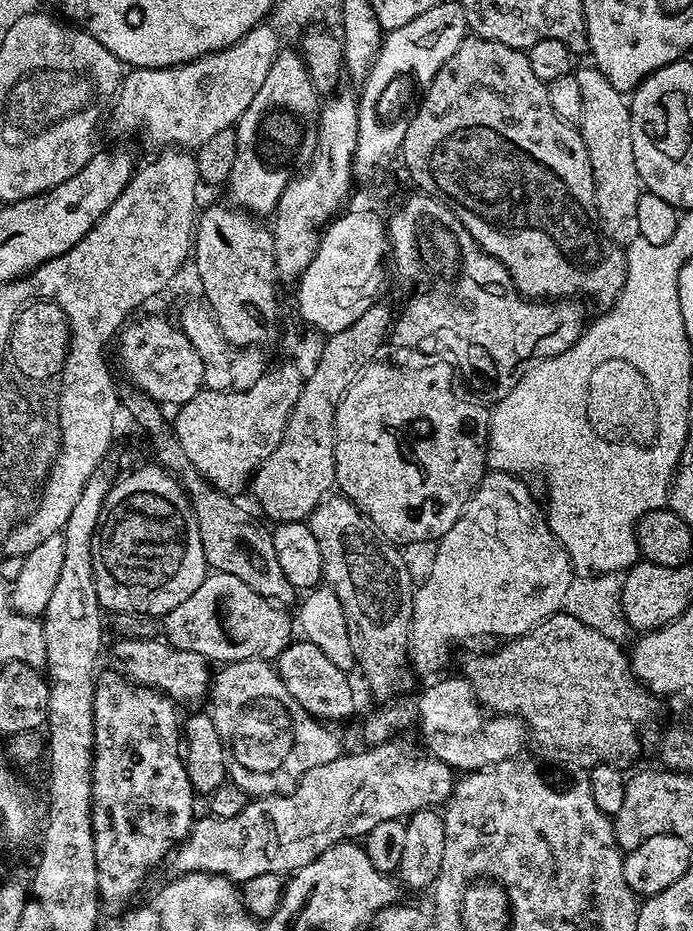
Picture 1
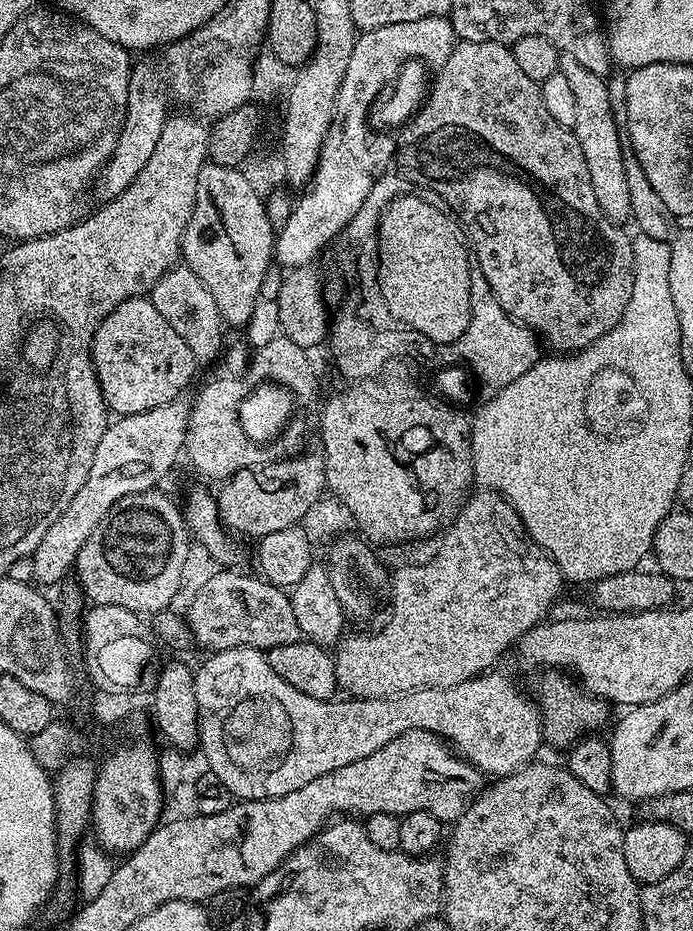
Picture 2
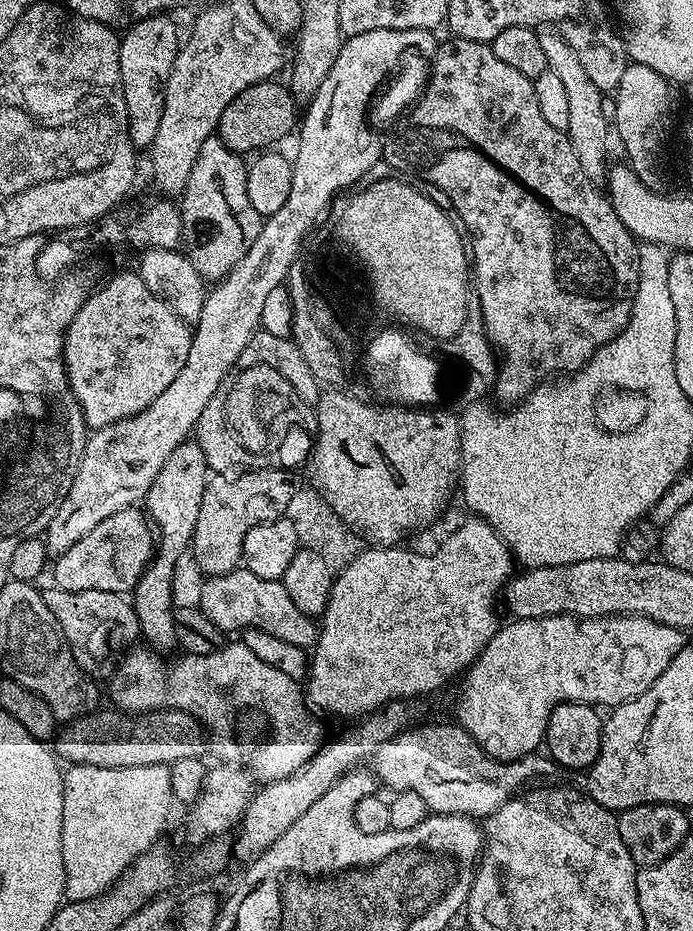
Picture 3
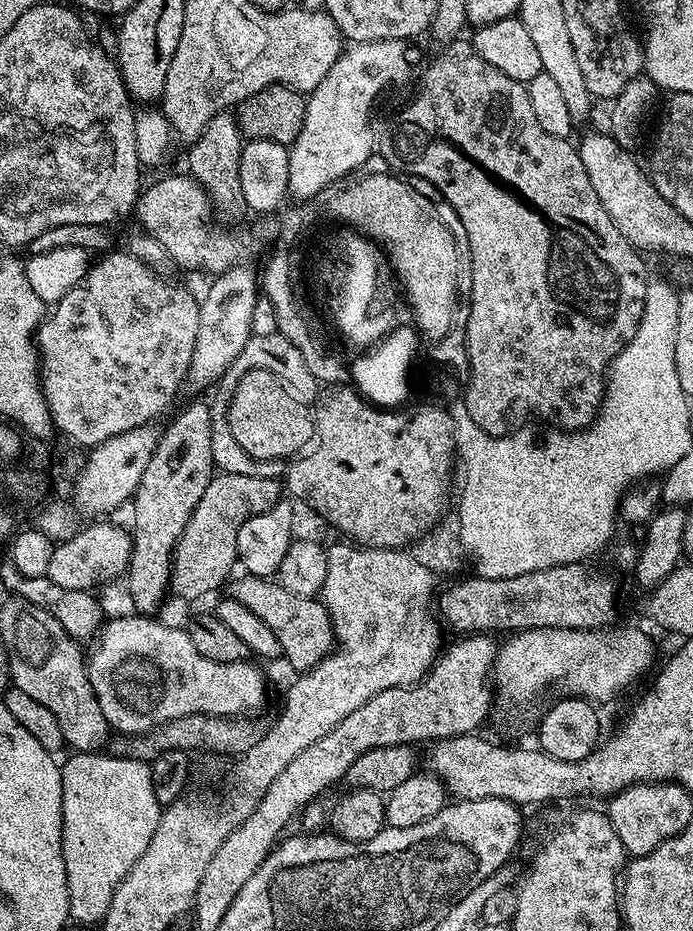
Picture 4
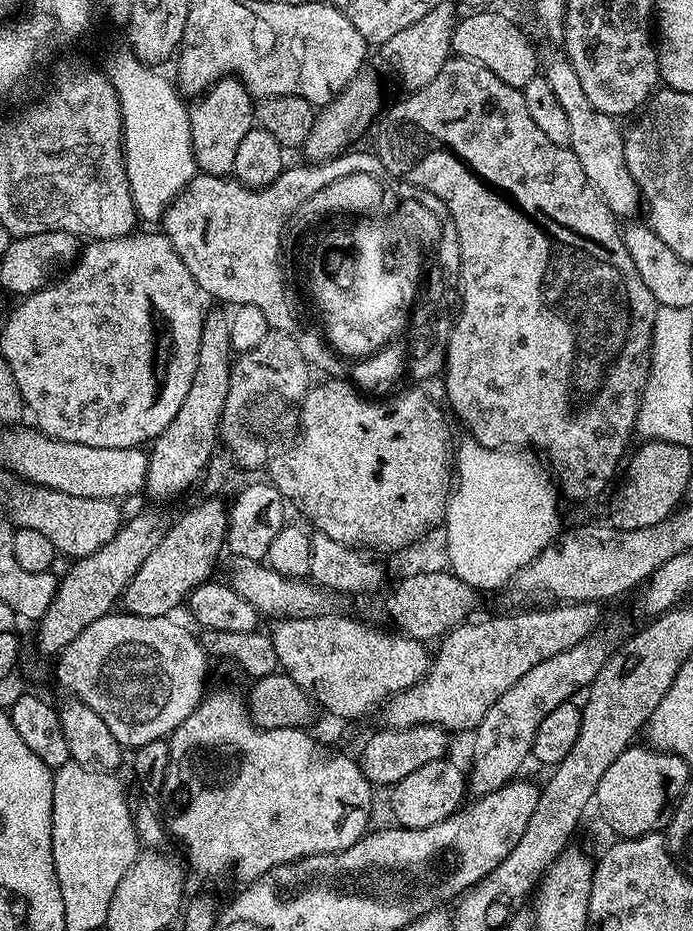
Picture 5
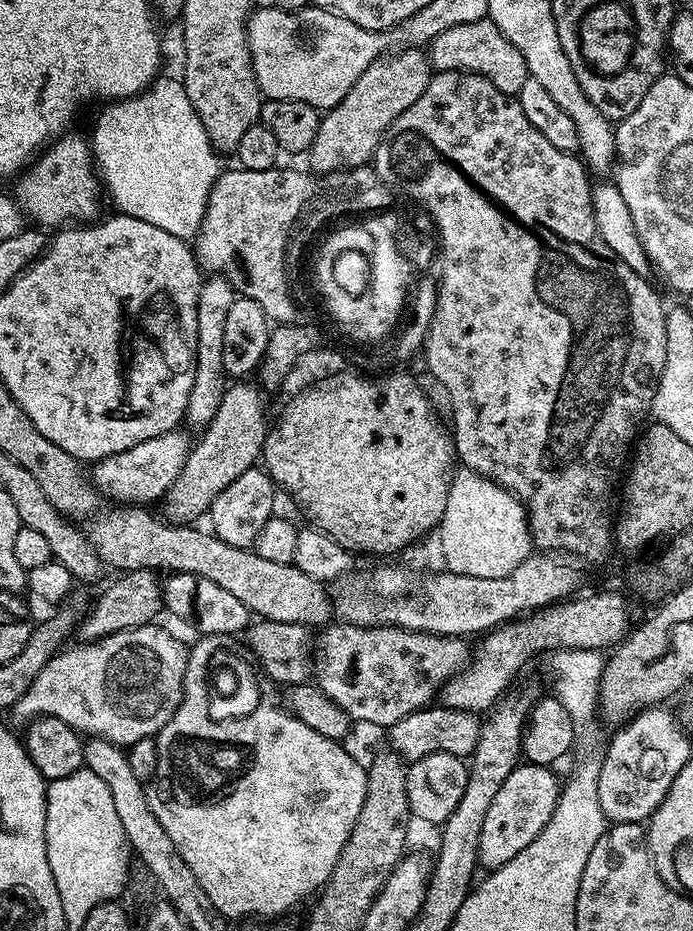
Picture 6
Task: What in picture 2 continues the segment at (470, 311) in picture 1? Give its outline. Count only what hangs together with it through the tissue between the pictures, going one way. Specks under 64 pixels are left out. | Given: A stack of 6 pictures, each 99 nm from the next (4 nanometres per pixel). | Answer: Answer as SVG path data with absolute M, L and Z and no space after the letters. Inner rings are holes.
M476 274L472 280L475 283L475 311L472 328L464 335L464 344L460 344L460 356L464 356L464 365L478 379L478 396L481 401L485 401L494 398L502 389L510 386L514 378L522 378L526 370L535 366L542 356L542 344L537 333L519 324L506 314L506 310L502 310L485 276Z

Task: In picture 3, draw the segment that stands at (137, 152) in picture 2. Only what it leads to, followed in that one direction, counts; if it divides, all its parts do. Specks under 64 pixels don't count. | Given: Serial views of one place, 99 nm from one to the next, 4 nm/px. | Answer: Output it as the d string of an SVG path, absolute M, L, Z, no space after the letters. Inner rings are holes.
M168 14L148 16L120 36L120 73L128 111L128 133L137 150L151 149L154 134L158 134L158 122L162 122L164 87L170 78L178 47L176 24L170 17Z

